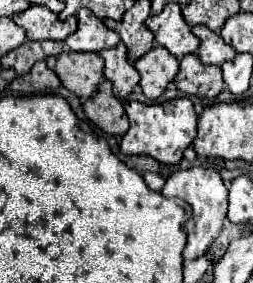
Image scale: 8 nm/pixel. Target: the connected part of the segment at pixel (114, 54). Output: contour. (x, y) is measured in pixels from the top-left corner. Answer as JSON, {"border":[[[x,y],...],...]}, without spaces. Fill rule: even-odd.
{"border":[[[117,43],[113,49],[105,49],[99,53],[105,61],[105,77],[113,83],[113,93],[119,99],[125,99],[135,85],[139,85],[139,73],[127,61],[125,43]]]}

